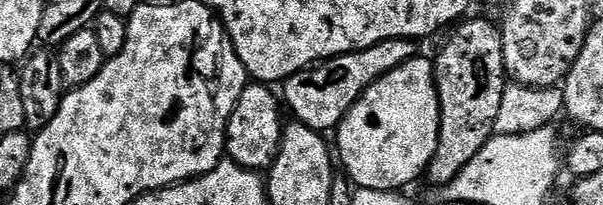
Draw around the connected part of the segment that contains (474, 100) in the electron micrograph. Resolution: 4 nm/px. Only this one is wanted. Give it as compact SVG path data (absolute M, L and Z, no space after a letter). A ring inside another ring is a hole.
M470 18L460 21L450 31L451 39L433 58L441 128L437 152L433 152L425 178L435 188L448 186L457 172L461 172L461 168L465 168L465 164L469 164L469 160L473 160L473 156L477 156L477 152L481 152L481 148L485 148L487 141L493 137L502 94L509 85L507 69L503 67L502 29L487 18Z

